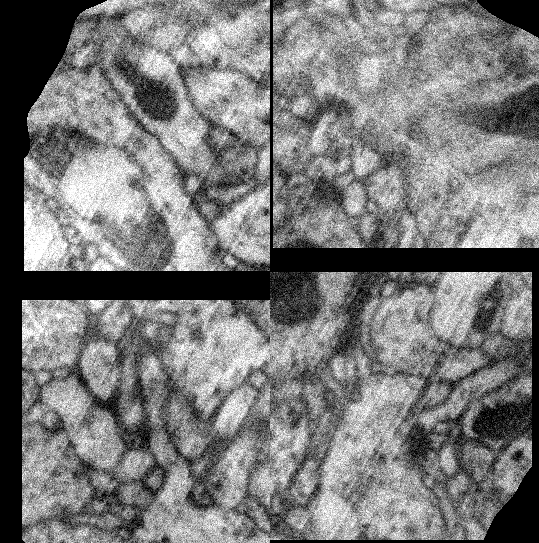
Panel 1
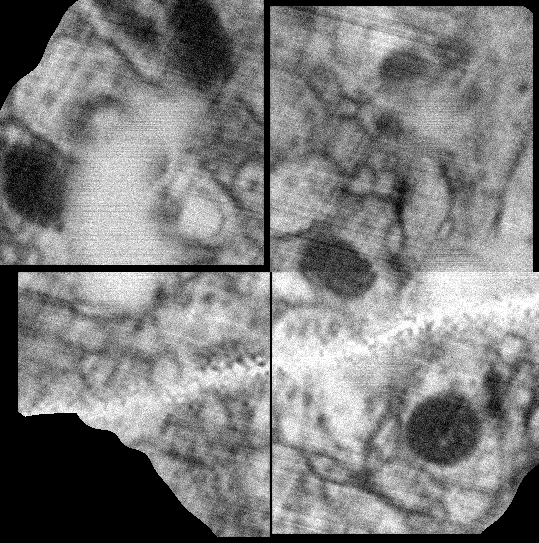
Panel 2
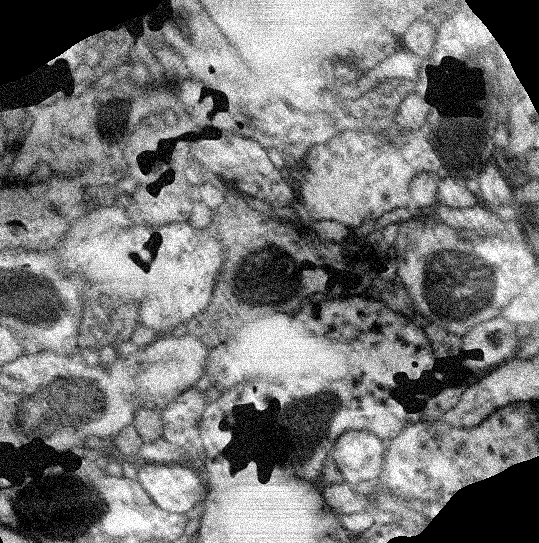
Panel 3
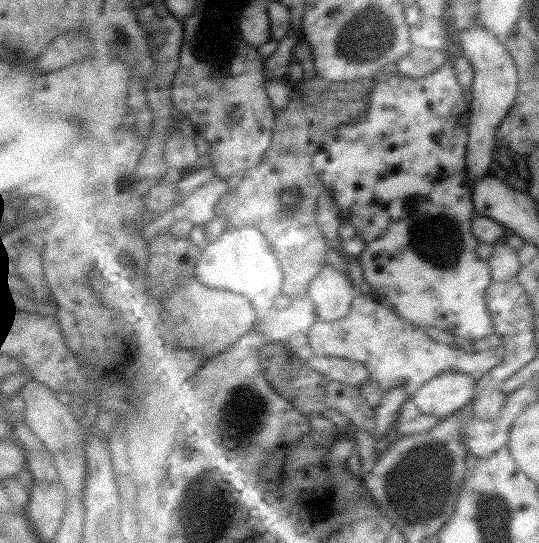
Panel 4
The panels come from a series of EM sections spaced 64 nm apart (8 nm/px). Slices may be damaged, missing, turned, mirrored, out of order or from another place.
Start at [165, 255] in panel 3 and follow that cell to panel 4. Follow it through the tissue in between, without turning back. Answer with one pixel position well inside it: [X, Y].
[242, 261]

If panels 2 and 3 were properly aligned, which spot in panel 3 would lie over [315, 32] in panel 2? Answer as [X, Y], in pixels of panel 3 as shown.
[42, 182]

